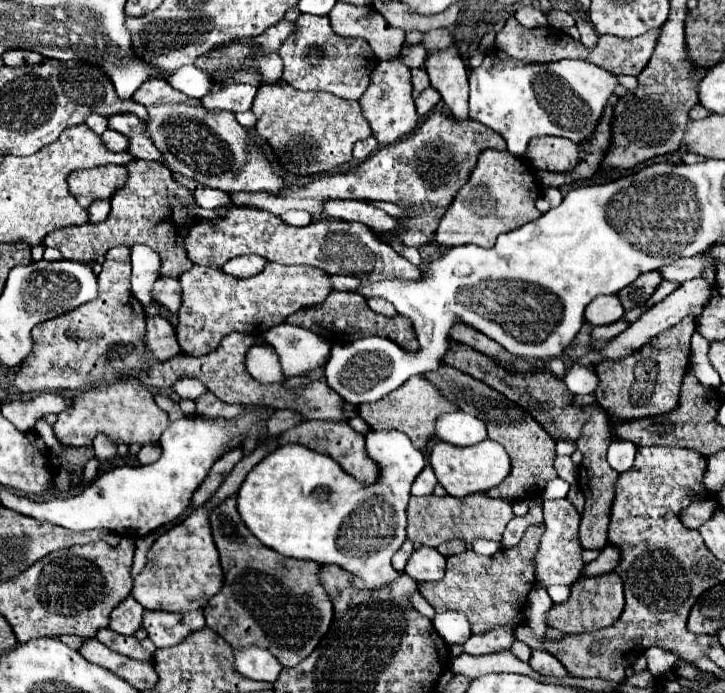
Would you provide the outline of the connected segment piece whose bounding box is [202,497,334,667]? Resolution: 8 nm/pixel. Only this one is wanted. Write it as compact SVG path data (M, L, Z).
M236 497L226 499L210 513L210 525L212 525L214 543L220 553L224 587L202 609L206 617L206 625L212 631L216 631L220 637L224 637L224 641L228 641L234 649L242 649L246 645L258 645L262 649L268 649L280 661L280 665L284 667L298 665L322 641L334 615L334 605L330 597L324 593L324 587L320 585L320 565L314 561L290 559L264 547L242 523L236 511Z

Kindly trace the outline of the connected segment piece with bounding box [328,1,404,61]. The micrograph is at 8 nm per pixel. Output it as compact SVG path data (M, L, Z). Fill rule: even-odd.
M336 3L328 15L334 33L342 37L364 37L379 61L394 61L404 43L404 31L392 29L374 7Z

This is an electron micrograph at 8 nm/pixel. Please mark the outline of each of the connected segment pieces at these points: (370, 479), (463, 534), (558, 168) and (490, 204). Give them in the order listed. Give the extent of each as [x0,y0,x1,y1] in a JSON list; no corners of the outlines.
[[278,421,380,483],[407,493,514,547],[528,137,580,173],[434,151,540,247]]

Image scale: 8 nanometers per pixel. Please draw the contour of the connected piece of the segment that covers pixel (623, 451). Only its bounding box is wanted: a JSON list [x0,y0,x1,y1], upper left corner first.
[608,441,636,473]

